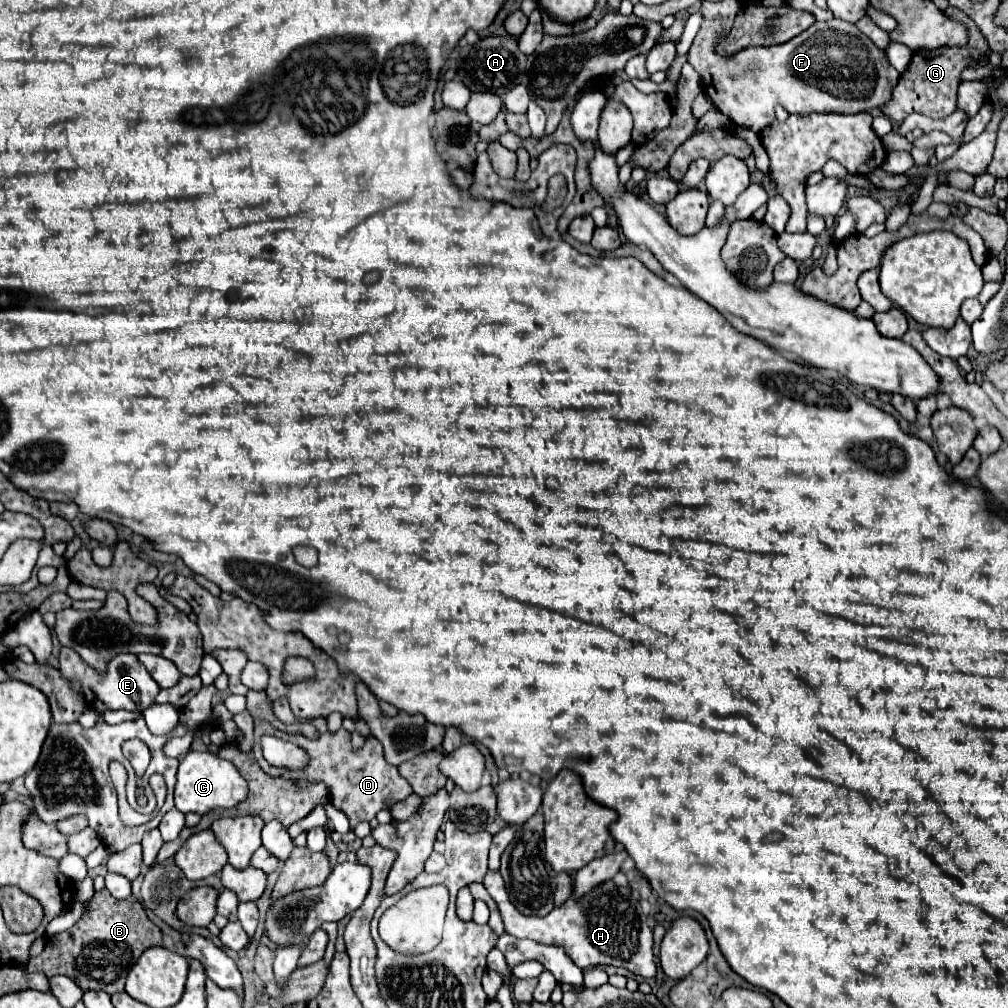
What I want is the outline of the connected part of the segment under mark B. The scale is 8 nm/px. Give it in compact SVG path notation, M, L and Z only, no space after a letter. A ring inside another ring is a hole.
M106 889L96 891L94 897L84 903L84 915L64 933L46 939L46 947L38 957L28 961L28 971L40 971L48 979L54 975L66 975L78 983L84 991L124 991L124 981L132 965L142 951L154 945L162 945L162 931L148 919L144 907L136 899L114 899Z

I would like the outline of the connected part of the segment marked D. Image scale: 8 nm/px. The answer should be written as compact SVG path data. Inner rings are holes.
M316 719L312 723L318 729L318 739L316 741L310 741L310 739L306 739L302 735L286 735L286 733L280 733L280 731L272 729L270 723L262 723L260 727L254 729L256 743L260 741L262 735L276 735L278 733L278 737L284 737L284 739L296 743L298 747L302 747L308 753L308 765L302 771L286 771L282 767L268 765L268 761L262 757L262 749L256 745L252 753L254 753L256 761L260 763L260 767L264 769L264 773L274 775L274 777L286 777L286 779L324 781L326 787L330 789L330 797L332 797L334 807L348 817L350 829L354 829L362 821L374 819L378 811L390 809L394 803L404 801L412 793L410 783L398 773L398 769L392 767L392 765L388 765L384 761L382 743L378 739L370 737L370 739L366 739L366 743L364 743L362 749L354 749L352 743L350 743L350 733L348 731L340 729L338 733L332 735L332 733L328 733L324 719Z

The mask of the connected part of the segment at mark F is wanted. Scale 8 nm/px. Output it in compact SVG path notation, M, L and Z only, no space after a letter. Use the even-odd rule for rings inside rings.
M714 19L714 21L704 21L694 43L692 43L692 53L688 53L688 63L700 73L702 77L702 83L704 83L704 91L708 93L708 97L712 99L714 107L724 113L732 123L736 123L738 127L744 127L744 129L750 129L754 133L758 133L762 127L770 125L774 121L774 105L780 103L782 107L786 107L788 113L798 113L798 115L810 115L810 113L862 113L862 111L870 111L874 107L882 107L882 103L890 101L890 95L892 95L892 89L894 89L894 83L898 83L898 71L888 63L886 59L886 53L882 49L878 49L868 37L864 37L862 31L858 31L854 25L850 23L842 23L840 19L830 19L830 21L824 21L824 23L814 23L810 29L806 29L804 33L800 33L798 37L790 39L788 43L782 43L782 45L774 45L774 47L750 47L746 51L740 51L738 55L732 55L732 57L720 57L712 51L716 39L722 39L725 37L722 25L720 25L720 19Z

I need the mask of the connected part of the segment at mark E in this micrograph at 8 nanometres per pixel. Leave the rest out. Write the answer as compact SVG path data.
M68 647L60 649L60 673L66 679L78 679L84 685L86 703L94 707L94 703L100 703L104 709L126 709L126 711L144 711L154 703L154 695L158 695L160 687L150 679L150 673L146 667L138 661L136 655L116 655L108 667L106 673L96 673L94 667L84 663L76 651L70 651Z

